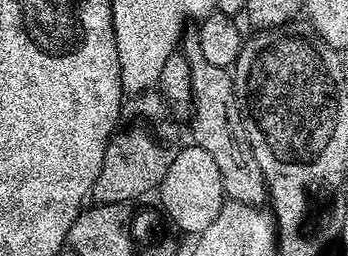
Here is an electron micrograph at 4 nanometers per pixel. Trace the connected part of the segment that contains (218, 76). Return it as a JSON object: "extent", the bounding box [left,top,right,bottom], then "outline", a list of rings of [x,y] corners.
{"extent":[180,28,268,207],"outline":[[[190,28],[183,33],[180,39],[180,50],[190,61],[190,71],[192,72],[192,96],[190,97],[192,109],[189,111],[188,119],[190,118],[190,134],[194,137],[191,138],[193,145],[204,148],[204,152],[208,152],[208,156],[212,156],[216,169],[220,172],[220,180],[224,184],[224,192],[229,201],[239,202],[245,206],[261,207],[268,198],[266,181],[264,180],[264,172],[260,172],[260,164],[256,164],[252,144],[248,140],[246,129],[242,123],[238,101],[234,95],[234,80],[231,71],[225,66],[217,66],[204,60],[204,56],[200,52],[200,36],[197,29]]]}

